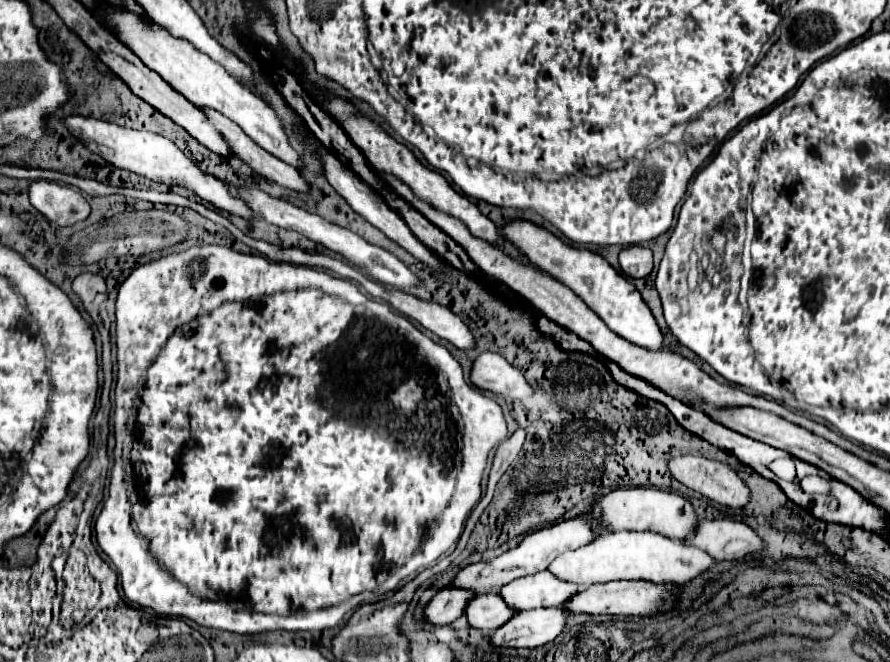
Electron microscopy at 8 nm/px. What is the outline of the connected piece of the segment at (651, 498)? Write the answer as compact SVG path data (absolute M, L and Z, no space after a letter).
M624 488L608 492L592 504L590 516L594 516L594 534L600 536L604 532L658 532L662 536L668 536L672 540L688 538L694 532L694 524L698 522L698 516L692 508L692 504L682 498L680 494L658 490L658 488Z

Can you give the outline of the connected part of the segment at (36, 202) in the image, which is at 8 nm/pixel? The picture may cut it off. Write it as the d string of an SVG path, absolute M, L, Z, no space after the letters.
M46 180L32 182L30 202L38 212L42 212L58 226L72 226L90 216L90 204L82 196L82 192L66 184Z

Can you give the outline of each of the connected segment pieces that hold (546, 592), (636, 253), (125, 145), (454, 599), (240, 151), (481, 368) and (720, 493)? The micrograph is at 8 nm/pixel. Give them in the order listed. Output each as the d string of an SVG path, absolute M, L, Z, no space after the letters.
M548 570L538 572L534 576L518 578L506 584L500 594L508 608L524 612L532 608L550 608L560 606L562 602L570 600L582 586L570 586L570 582L558 582L552 578Z
M630 246L620 252L620 268L626 276L644 278L652 272L652 252L650 248Z
M68 116L66 126L92 152L100 154L104 160L108 160L110 164L114 164L118 168L142 174L150 180L158 180L158 182L166 182L166 184L182 184L190 190L194 190L202 200L212 202L220 210L226 210L230 214L238 214L242 218L256 218L254 212L242 200L234 198L222 186L222 182L218 178L202 172L178 146L174 146L168 138L164 138L160 134L138 132L138 130L122 128L122 126L116 126L116 124L110 124L110 122L102 122L102 120L94 120L94 118L82 118L82 116Z
M442 588L424 608L424 626L450 626L456 618L462 616L466 602L476 596L470 590L450 590Z
M202 106L202 112L206 114L208 122L222 134L222 138L228 142L230 150L234 156L242 158L254 172L290 188L290 190L298 190L304 192L308 190L306 182L300 178L298 170L286 162L282 162L280 158L274 158L270 152L266 152L264 148L260 148L254 140L250 140L242 130L238 130L238 126L224 118L222 114L218 114L212 108Z
M480 352L474 358L470 380L478 388L510 398L526 398L534 392L524 374L496 352Z
M678 456L668 462L668 470L678 482L718 504L744 508L750 500L748 486L722 462L700 456Z

